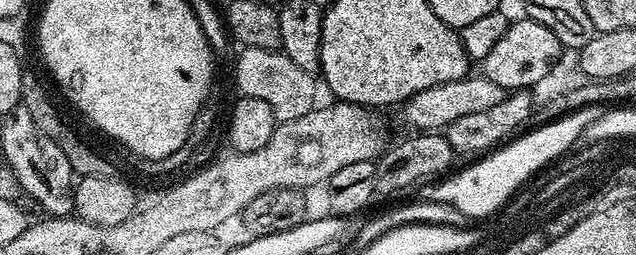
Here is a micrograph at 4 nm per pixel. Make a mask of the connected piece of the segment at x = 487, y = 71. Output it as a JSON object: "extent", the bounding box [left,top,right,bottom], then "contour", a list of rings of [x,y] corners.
{"extent":[481,17,561,92],"contour":[[[526,17],[508,22],[505,34],[497,45],[481,61],[481,74],[489,81],[501,85],[507,92],[535,89],[535,86],[550,73],[559,59],[561,48],[557,37],[537,21]]]}

